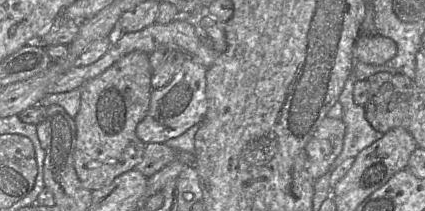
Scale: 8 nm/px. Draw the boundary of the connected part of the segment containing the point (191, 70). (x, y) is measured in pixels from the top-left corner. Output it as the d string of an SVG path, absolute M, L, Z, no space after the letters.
M188 57L167 85L158 90L153 89L148 112L136 127L136 136L145 144L165 143L200 123L208 108L205 91L207 70Z

